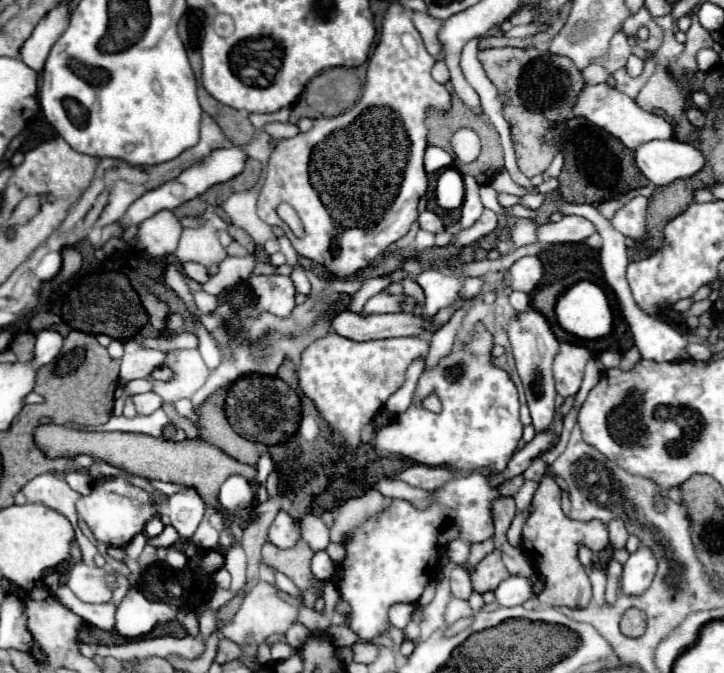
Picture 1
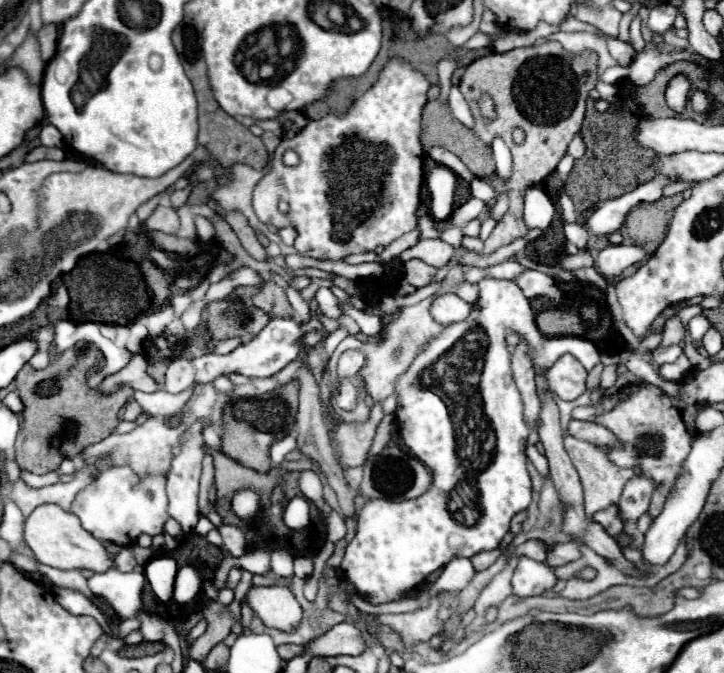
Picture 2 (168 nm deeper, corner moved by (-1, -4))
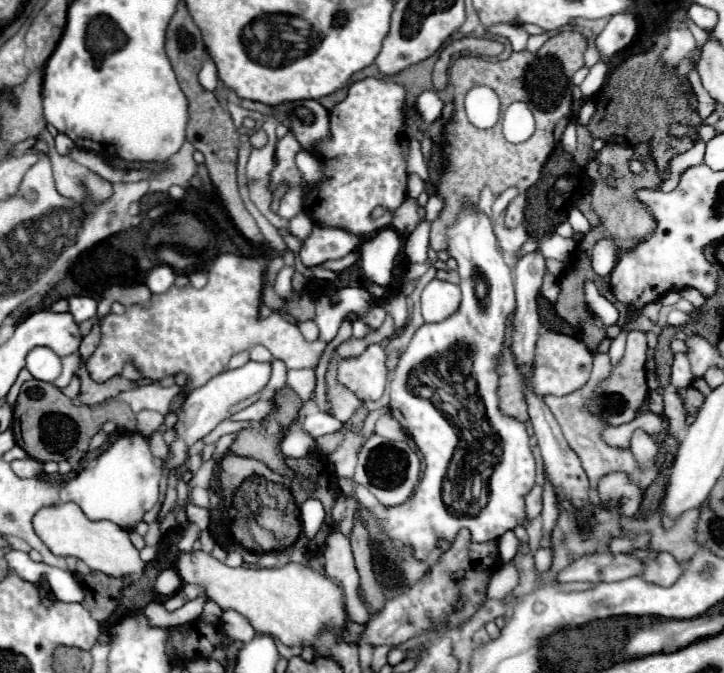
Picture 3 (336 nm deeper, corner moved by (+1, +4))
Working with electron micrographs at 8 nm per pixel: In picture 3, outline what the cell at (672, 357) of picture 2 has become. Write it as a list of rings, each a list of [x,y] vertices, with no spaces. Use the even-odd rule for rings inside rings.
[[[674,354],[674,364],[672,364],[672,386],[682,388],[690,386],[694,380],[694,374],[690,374],[690,362],[684,354]]]

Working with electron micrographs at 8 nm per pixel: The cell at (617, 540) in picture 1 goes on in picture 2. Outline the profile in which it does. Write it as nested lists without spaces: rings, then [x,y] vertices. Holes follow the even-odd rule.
[[[634,476],[626,486],[624,486],[624,492],[622,492],[622,498],[618,500],[618,510],[620,510],[620,518],[624,522],[628,520],[636,520],[640,518],[648,506],[650,506],[650,498],[652,498],[652,492],[656,488],[656,482],[646,478],[646,476]]]

